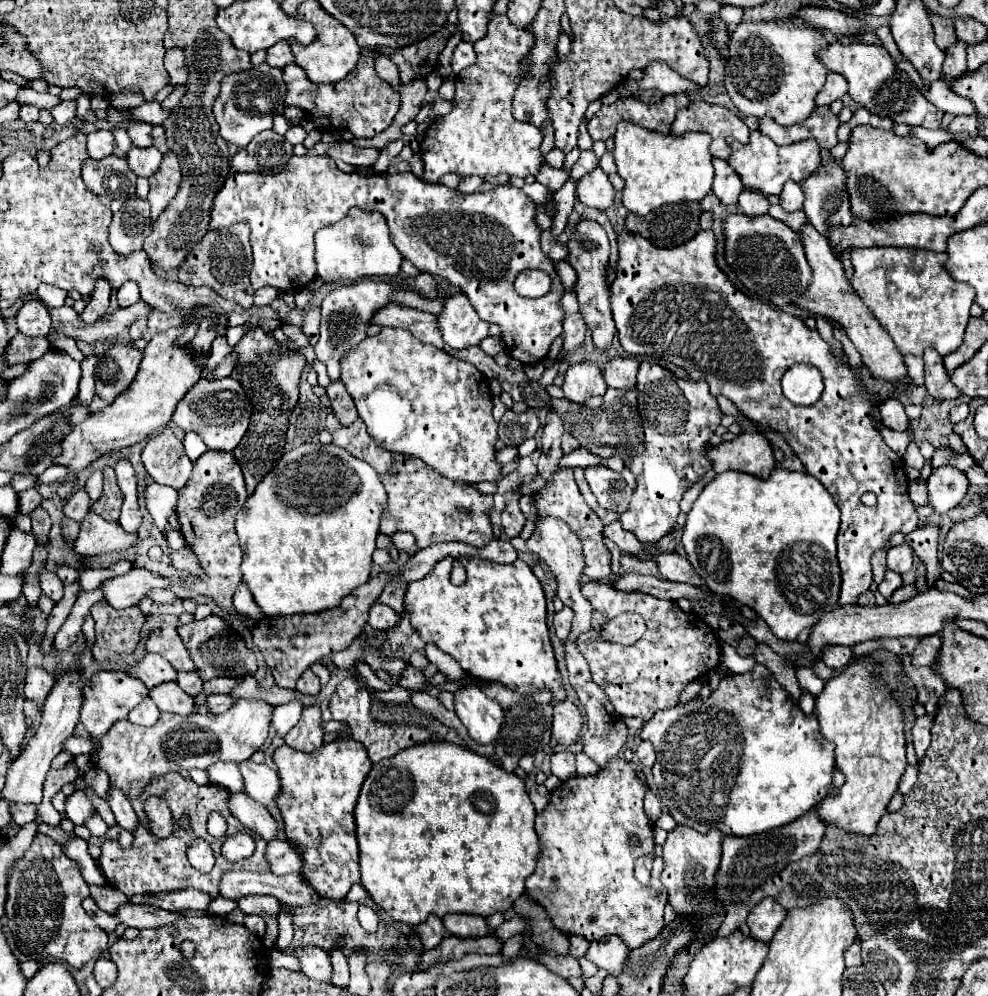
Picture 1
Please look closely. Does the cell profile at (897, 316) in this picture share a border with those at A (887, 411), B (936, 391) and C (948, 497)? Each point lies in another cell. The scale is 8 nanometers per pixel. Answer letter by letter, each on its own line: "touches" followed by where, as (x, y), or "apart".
A: apart
B: touches (934, 349)
C: apart

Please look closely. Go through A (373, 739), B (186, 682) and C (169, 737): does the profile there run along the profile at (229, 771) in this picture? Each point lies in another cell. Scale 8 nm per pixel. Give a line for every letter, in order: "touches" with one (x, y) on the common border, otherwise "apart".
A: apart
B: apart
C: touches (222, 761)

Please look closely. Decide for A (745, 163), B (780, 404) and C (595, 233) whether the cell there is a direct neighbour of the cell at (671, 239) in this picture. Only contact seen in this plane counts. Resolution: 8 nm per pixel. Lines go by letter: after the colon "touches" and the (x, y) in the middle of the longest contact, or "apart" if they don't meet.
A: apart
B: touches (657, 245)
C: apart

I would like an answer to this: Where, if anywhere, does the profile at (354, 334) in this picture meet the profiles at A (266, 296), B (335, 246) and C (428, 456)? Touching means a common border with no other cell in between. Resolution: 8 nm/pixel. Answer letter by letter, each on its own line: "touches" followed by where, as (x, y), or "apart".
A: apart
B: touches (359, 279)
C: touches (347, 351)

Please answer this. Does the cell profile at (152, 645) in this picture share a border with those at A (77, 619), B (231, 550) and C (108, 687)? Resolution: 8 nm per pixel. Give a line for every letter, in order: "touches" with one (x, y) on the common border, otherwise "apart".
A: apart
B: apart
C: apart

